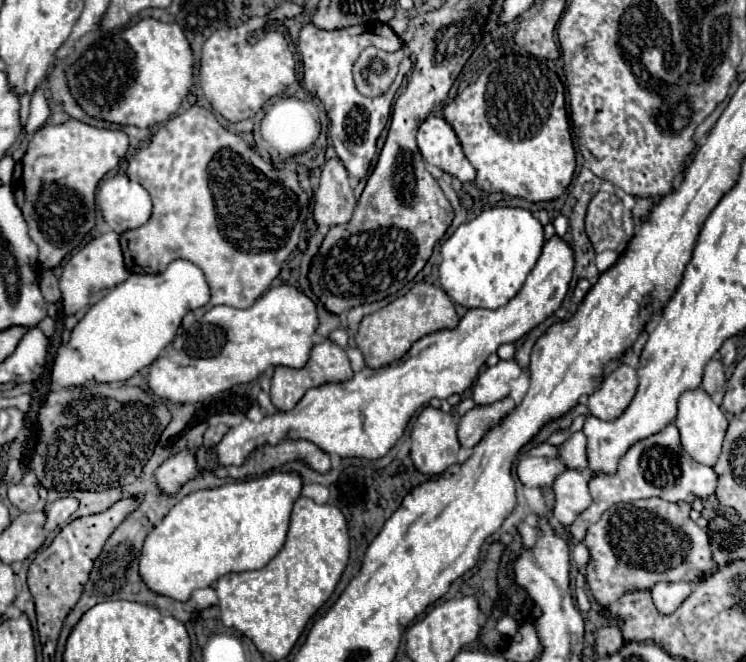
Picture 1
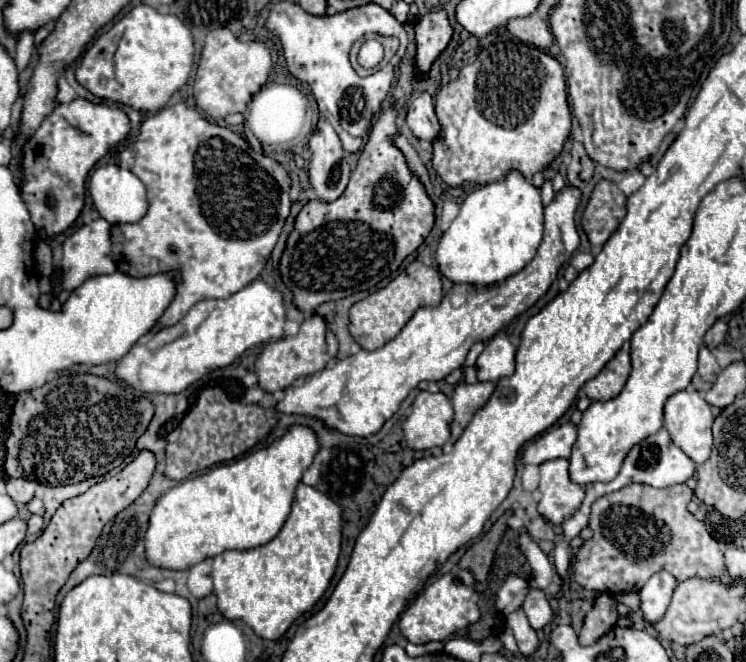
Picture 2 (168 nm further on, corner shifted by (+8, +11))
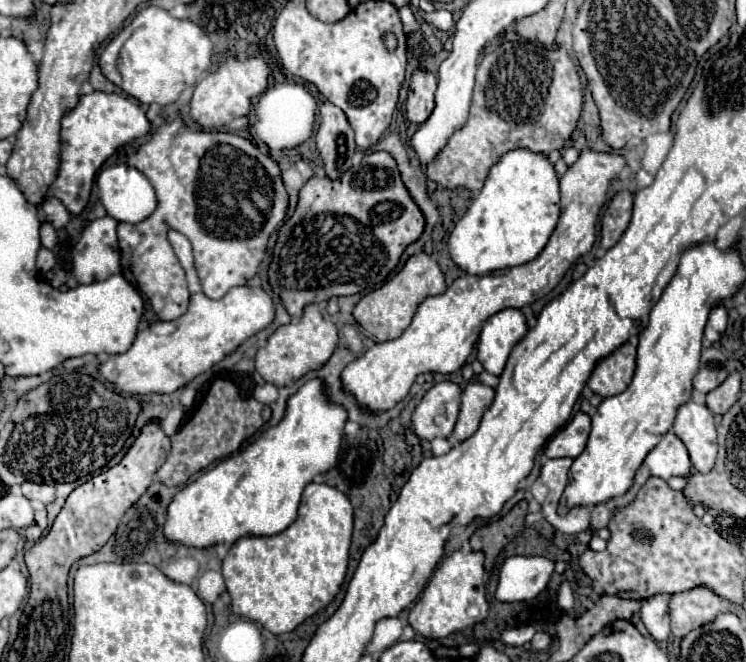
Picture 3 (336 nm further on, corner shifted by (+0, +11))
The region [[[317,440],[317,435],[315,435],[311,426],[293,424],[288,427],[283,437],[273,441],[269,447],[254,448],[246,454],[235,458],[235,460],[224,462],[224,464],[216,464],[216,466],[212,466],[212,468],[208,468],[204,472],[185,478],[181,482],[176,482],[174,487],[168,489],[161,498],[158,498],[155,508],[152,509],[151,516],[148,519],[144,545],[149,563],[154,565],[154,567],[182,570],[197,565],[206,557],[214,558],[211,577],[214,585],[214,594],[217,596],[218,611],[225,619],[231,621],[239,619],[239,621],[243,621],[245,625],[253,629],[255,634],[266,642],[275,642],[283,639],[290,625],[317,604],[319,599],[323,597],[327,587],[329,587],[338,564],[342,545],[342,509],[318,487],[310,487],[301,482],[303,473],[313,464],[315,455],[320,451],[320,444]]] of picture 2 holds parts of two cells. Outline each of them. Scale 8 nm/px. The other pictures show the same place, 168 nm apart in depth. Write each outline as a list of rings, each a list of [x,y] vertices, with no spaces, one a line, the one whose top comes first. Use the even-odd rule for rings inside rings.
[[[293,424],[283,437],[273,441],[269,447],[254,448],[246,454],[224,464],[216,464],[204,472],[176,482],[156,501],[148,519],[144,545],[146,557],[154,567],[182,570],[197,565],[206,557],[215,558],[228,550],[244,551],[269,543],[275,538],[291,514],[294,493],[300,485],[303,473],[313,464],[320,451],[311,426]]]
[[[300,482],[294,493],[291,514],[269,543],[244,551],[223,551],[215,556],[211,577],[218,611],[225,619],[239,619],[266,642],[283,639],[298,617],[323,597],[335,573],[342,545],[342,509],[318,487]]]

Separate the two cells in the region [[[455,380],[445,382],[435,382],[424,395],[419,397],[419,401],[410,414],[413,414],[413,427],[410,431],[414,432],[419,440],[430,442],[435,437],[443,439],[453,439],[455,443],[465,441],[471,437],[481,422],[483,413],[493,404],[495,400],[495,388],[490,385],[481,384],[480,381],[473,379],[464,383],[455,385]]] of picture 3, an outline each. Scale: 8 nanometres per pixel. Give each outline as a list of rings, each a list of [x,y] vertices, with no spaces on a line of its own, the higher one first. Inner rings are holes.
[[[455,380],[435,382],[419,401],[410,414],[413,414],[414,432],[419,440],[430,442],[435,437],[451,439],[457,419],[459,418],[462,390],[460,383],[455,385]]]
[[[473,379],[464,383],[459,418],[451,439],[458,443],[471,437],[481,422],[483,413],[495,400],[495,388]]]

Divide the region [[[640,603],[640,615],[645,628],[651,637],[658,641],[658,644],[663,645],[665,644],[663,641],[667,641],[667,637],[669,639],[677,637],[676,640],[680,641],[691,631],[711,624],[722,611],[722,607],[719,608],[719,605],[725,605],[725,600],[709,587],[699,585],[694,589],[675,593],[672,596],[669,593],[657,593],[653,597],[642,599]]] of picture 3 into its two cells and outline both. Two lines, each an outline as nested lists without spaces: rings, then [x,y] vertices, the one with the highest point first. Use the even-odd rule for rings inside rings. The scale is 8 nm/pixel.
[[[704,585],[672,595],[670,602],[671,637],[680,641],[691,631],[711,624],[722,611],[725,600]]]
[[[657,593],[653,597],[642,599],[640,612],[645,628],[658,644],[665,644],[667,637],[671,639],[669,593]]]

